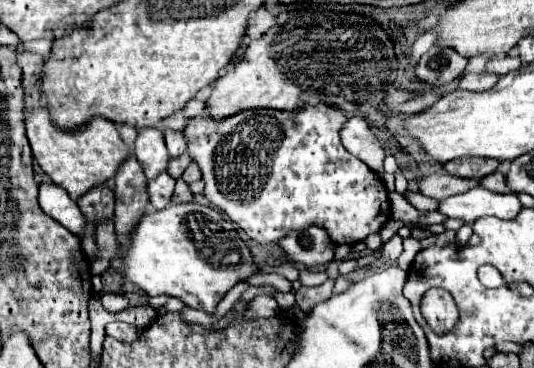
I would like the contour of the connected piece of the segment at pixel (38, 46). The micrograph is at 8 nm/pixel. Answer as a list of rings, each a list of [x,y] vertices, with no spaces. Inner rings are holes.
[[[34,40],[34,42],[26,42],[24,48],[30,50],[30,52],[40,54],[40,56],[44,56],[44,58],[48,58],[48,56],[52,54],[52,42],[50,42],[50,40]]]

